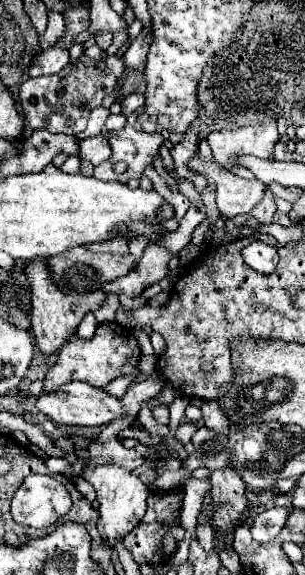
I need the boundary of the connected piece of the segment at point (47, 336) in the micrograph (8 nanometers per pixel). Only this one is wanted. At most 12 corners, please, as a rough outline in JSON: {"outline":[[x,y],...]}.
{"outline":[[44,260],[26,262],[32,332],[44,356],[76,334],[106,294],[66,296]]}

